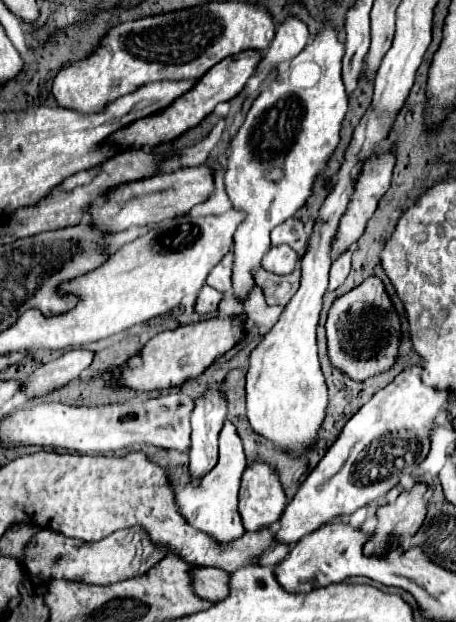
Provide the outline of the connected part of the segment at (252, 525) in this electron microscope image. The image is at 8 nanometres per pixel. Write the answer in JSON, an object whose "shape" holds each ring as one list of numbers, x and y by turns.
{"shape":[[266,462,248,464,240,486,240,514,244,530,258,530,276,522,286,504,288,498,280,484,278,472]]}

